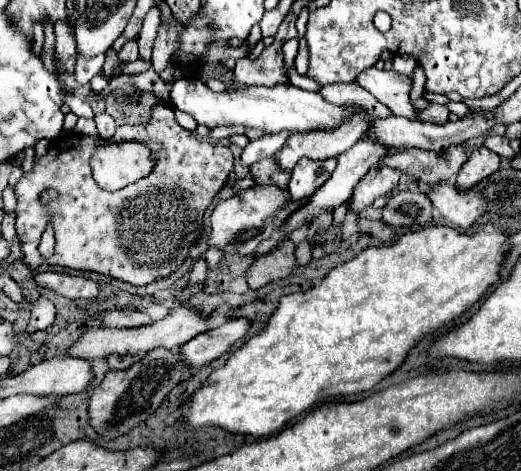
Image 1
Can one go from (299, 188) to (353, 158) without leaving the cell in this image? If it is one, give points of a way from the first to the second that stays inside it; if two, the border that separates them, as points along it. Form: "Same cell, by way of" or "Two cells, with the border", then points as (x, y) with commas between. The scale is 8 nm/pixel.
Two cells, with the border (307, 198), (314, 195), (330, 179), (332, 173), (336, 170), (337, 158)

